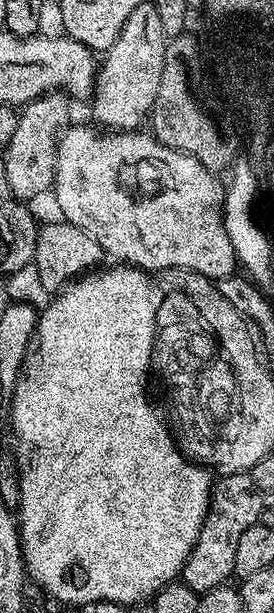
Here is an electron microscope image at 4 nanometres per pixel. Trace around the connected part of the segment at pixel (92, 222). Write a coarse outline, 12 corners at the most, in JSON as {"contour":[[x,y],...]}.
{"contour":[[62,130],[64,222],[142,271],[238,270],[226,184],[144,130]]}

